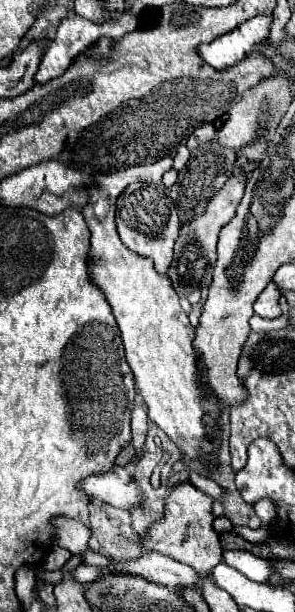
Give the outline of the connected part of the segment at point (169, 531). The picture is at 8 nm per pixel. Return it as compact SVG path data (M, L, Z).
M174 483L164 507L164 519L150 527L150 537L142 541L146 551L166 553L186 565L192 565L196 573L210 573L222 561L220 535L214 531L214 499L200 491L194 483Z

